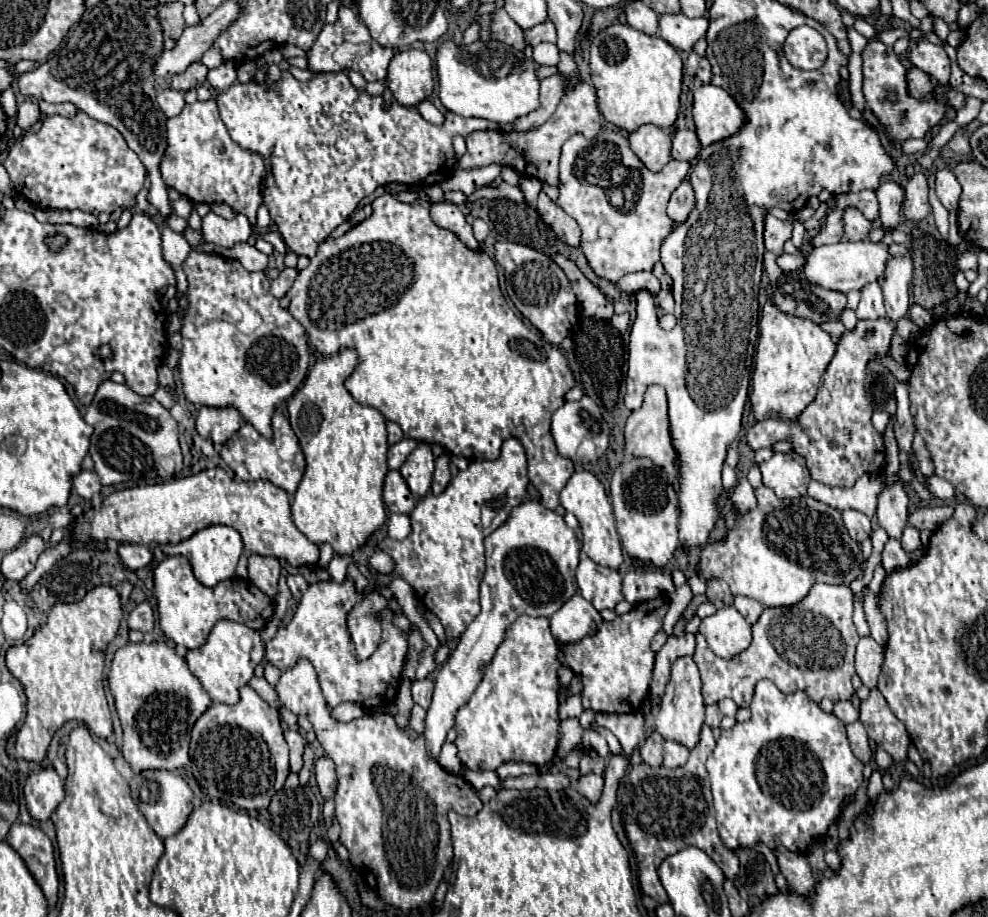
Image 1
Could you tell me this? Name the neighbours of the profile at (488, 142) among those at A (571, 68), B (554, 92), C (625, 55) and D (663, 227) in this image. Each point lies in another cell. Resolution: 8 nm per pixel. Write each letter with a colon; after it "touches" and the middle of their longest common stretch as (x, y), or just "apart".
A: touches (574, 84)
B: touches (546, 120)
C: touches (596, 101)
D: touches (563, 144)

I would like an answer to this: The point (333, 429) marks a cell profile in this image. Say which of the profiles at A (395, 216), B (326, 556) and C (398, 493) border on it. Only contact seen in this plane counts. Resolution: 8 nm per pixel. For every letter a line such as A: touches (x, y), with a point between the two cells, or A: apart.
A: touches (349, 375)
B: touches (331, 546)
C: touches (382, 493)

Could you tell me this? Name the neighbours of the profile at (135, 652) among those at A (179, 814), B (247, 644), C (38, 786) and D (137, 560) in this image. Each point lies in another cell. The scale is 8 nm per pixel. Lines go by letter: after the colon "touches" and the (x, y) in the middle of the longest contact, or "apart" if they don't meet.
A: touches (159, 768)
B: touches (198, 680)
C: apart
D: apart

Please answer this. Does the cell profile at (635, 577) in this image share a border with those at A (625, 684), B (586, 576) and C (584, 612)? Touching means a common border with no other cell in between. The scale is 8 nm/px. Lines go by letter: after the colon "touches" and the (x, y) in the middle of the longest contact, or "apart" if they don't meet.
A: touches (650, 600)
B: touches (622, 586)
C: apart

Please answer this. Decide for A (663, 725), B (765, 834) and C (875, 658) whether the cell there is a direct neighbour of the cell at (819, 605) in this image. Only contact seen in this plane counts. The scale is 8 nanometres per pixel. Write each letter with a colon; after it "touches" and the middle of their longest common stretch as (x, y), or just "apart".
A: touches (700, 679)
B: touches (781, 690)
C: touches (854, 655)

